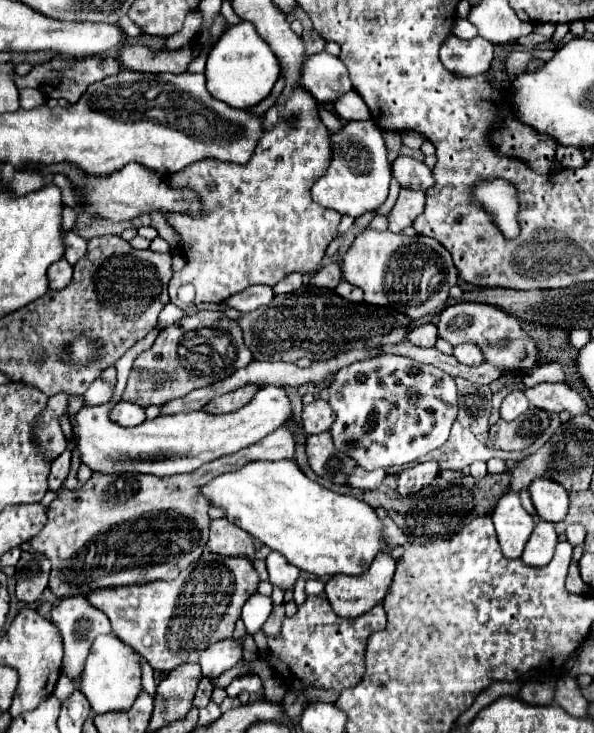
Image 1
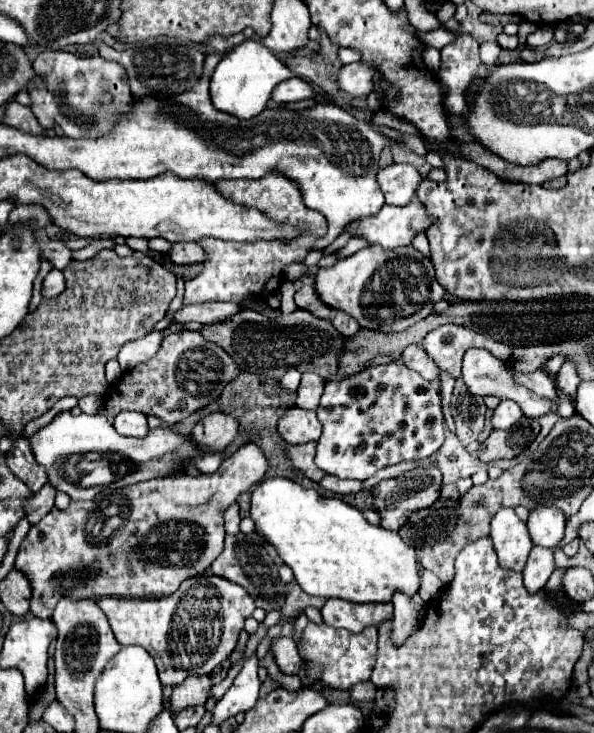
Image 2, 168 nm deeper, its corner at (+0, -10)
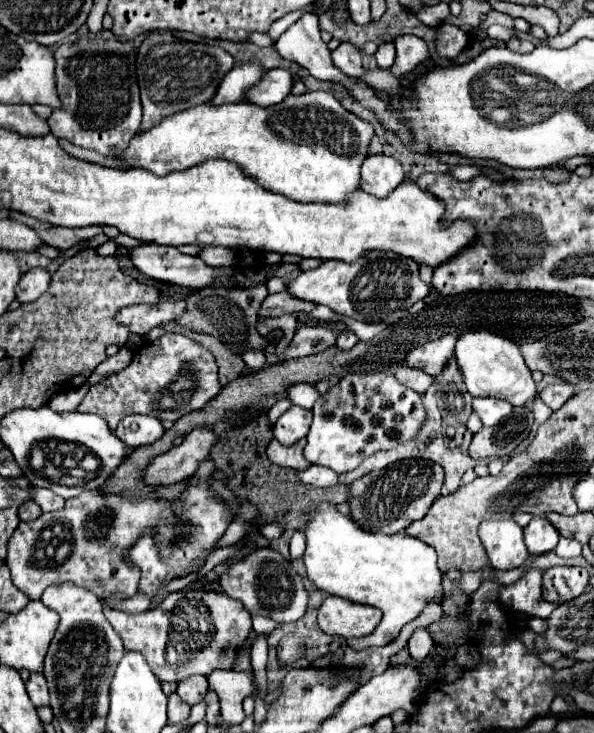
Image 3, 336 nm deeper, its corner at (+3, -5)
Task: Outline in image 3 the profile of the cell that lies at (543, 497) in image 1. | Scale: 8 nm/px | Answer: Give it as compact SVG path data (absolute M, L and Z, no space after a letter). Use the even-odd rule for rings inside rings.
M542 515L534 517L524 529L524 543L530 555L544 555L544 553L554 551L554 547L558 545L558 539L560 535Z

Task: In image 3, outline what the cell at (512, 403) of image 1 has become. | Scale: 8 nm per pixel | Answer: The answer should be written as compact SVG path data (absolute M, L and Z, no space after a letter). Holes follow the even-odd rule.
M484 397L484 399L474 399L472 409L480 417L482 425L496 425L500 419L504 419L512 411L512 405L502 399Z

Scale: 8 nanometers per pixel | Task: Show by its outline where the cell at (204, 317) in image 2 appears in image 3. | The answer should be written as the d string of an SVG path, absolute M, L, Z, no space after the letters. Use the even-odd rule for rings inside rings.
M162 301L162 303L154 303L154 305L128 305L124 309L120 309L120 313L116 313L116 321L120 321L120 325L124 325L130 333L136 335L144 335L150 329L166 323L166 321L174 321L180 317L180 313L184 313L186 309L186 301Z

